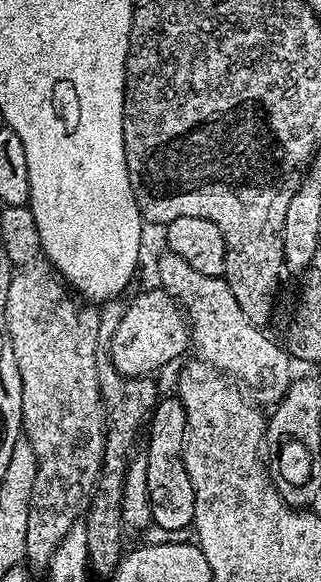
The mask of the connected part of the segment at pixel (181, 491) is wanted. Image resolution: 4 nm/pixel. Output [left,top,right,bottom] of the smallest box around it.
[144,398,194,531]

